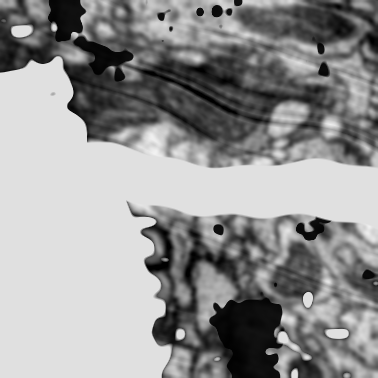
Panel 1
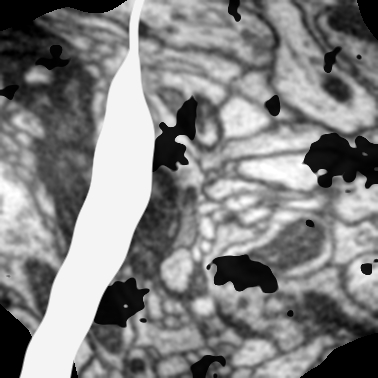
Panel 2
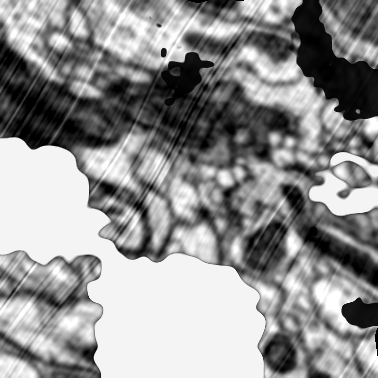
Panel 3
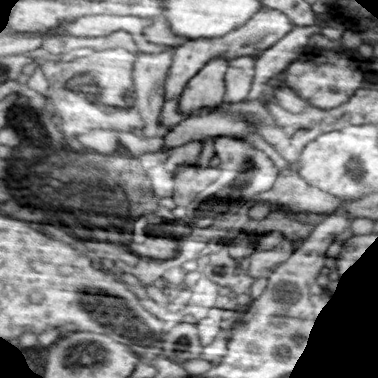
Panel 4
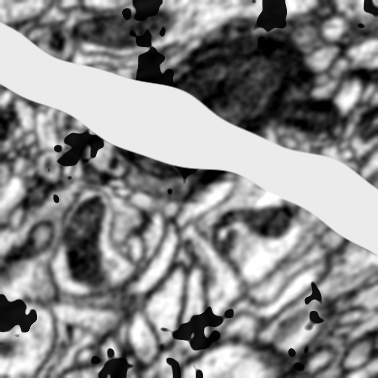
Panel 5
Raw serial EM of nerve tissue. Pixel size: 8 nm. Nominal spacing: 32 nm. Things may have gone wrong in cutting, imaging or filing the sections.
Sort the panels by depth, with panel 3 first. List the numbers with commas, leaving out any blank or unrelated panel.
3, 1, 2, 5, 4

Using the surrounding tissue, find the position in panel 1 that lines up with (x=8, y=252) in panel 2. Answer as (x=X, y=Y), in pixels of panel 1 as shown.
(x=225, y=2)

